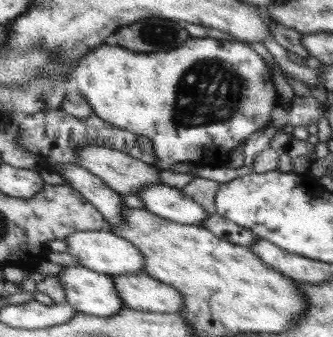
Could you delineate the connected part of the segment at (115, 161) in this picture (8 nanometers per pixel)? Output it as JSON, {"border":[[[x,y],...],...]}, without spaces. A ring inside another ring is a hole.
{"border":[[[80,145],[78,150],[78,165],[98,178],[101,178],[110,188],[113,188],[120,194],[135,195],[140,189],[144,187],[163,183],[159,179],[158,168],[148,166],[144,162],[125,154],[124,151],[111,149],[105,146],[96,145]]]}

